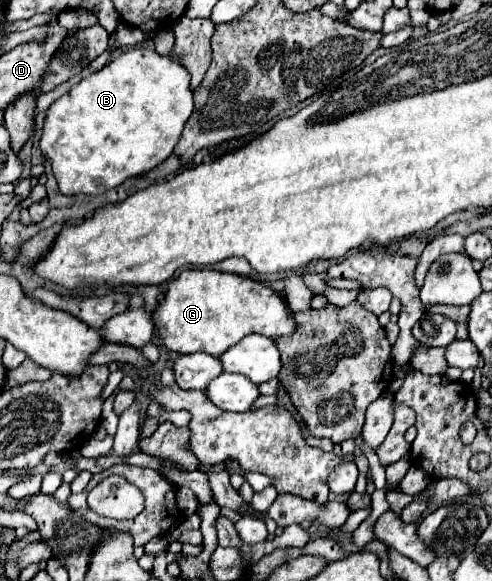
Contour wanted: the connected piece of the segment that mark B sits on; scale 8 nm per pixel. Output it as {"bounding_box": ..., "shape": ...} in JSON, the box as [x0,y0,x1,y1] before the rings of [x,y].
{"bounding_box":[40,48,194,195],"shape":[[[134,48],[116,56],[102,70],[82,78],[68,94],[60,96],[48,108],[40,148],[52,166],[52,174],[56,176],[62,194],[99,195],[116,188],[134,174],[148,172],[162,164],[172,154],[192,110],[194,98],[190,92],[188,70],[180,62],[160,56],[156,50]]]}

